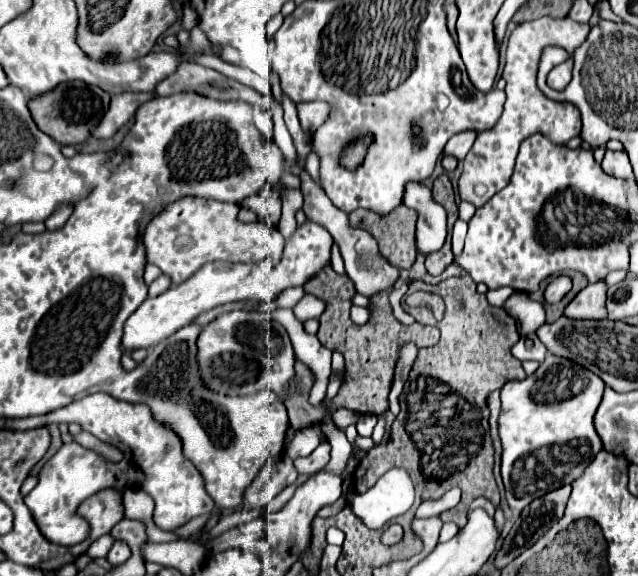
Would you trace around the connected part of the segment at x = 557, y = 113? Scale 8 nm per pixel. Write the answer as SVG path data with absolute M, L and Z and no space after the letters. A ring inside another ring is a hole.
M548 16L540 20L532 20L532 22L522 22L516 26L516 30L510 34L510 40L508 40L506 66L502 72L502 78L506 80L506 96L508 96L504 111L498 124L492 130L478 134L472 146L474 156L466 156L462 162L464 172L458 182L462 200L472 202L476 208L480 208L498 190L502 190L512 176L514 158L524 138L536 132L542 132L550 136L556 144L566 144L570 138L580 134L582 122L580 122L580 112L576 110L576 106L570 102L554 102L546 98L536 86L536 74L538 74L538 64L546 46L558 46L558 48L564 48L566 52L574 52L586 40L588 32L590 32L590 24L578 24L570 18L556 20Z

